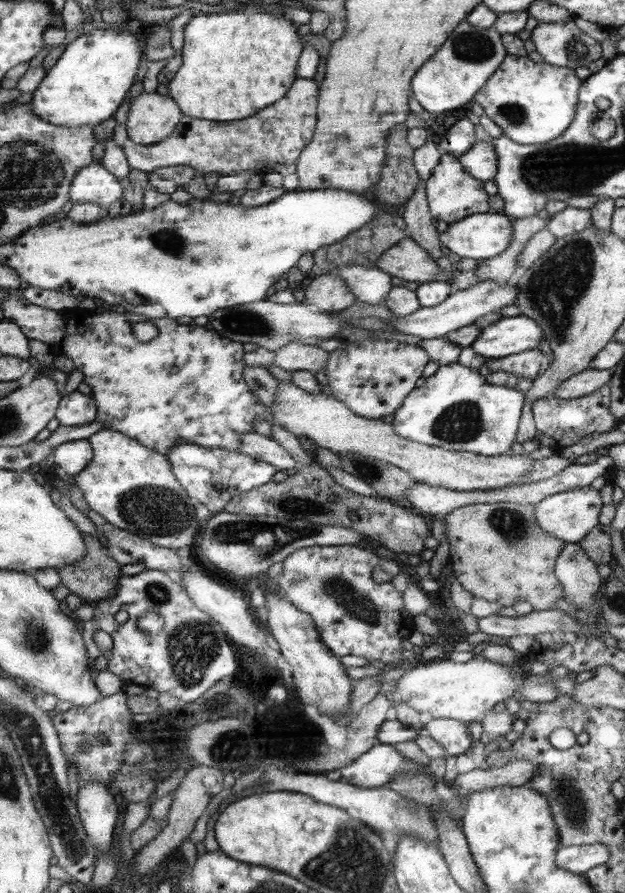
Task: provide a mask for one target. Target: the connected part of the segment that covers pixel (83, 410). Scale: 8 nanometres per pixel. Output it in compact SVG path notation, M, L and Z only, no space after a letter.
M74 391L60 399L55 421L61 426L87 426L97 419L97 403L91 395Z

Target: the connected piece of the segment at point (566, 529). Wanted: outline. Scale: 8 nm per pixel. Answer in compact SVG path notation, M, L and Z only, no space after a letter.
M590 485L549 496L535 506L537 525L542 530L566 543L577 543L600 525L599 516L604 504L599 490Z

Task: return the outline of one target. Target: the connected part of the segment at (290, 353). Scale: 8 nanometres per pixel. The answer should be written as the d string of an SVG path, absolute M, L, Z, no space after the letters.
M292 342L275 350L274 364L284 370L304 370L316 374L325 370L330 355L331 353L318 345Z

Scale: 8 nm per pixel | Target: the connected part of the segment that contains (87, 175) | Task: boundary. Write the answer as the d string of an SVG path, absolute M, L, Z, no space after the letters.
M92 162L92 165L86 166L85 169L78 170L70 194L70 202L73 205L94 203L108 210L114 202L122 198L122 186L116 175L106 170L102 164Z

